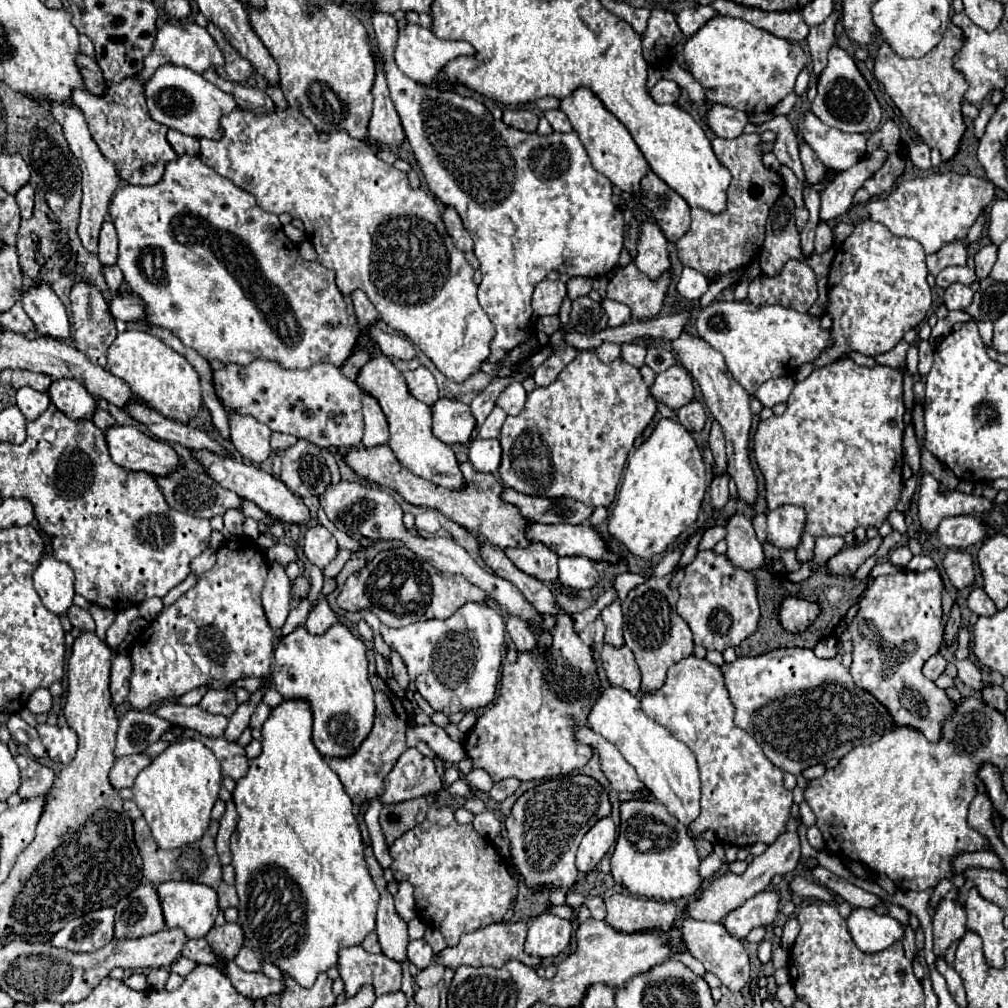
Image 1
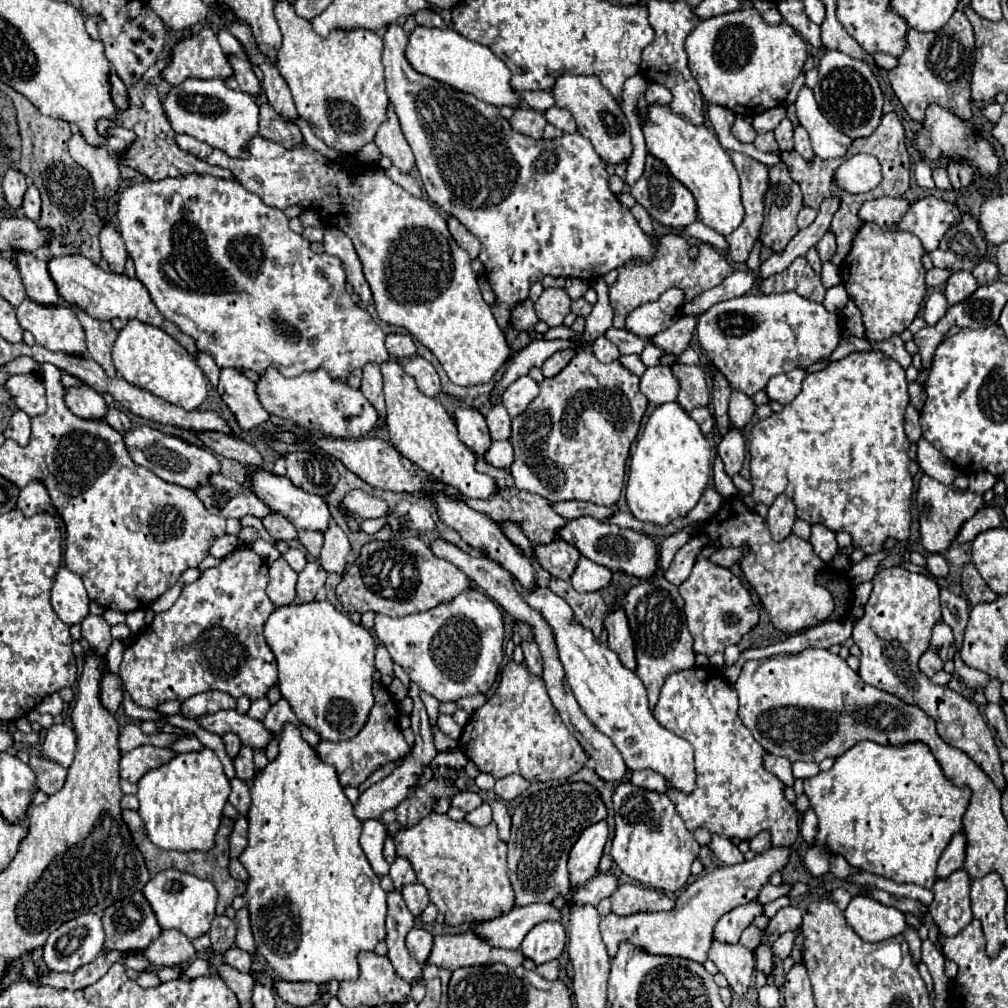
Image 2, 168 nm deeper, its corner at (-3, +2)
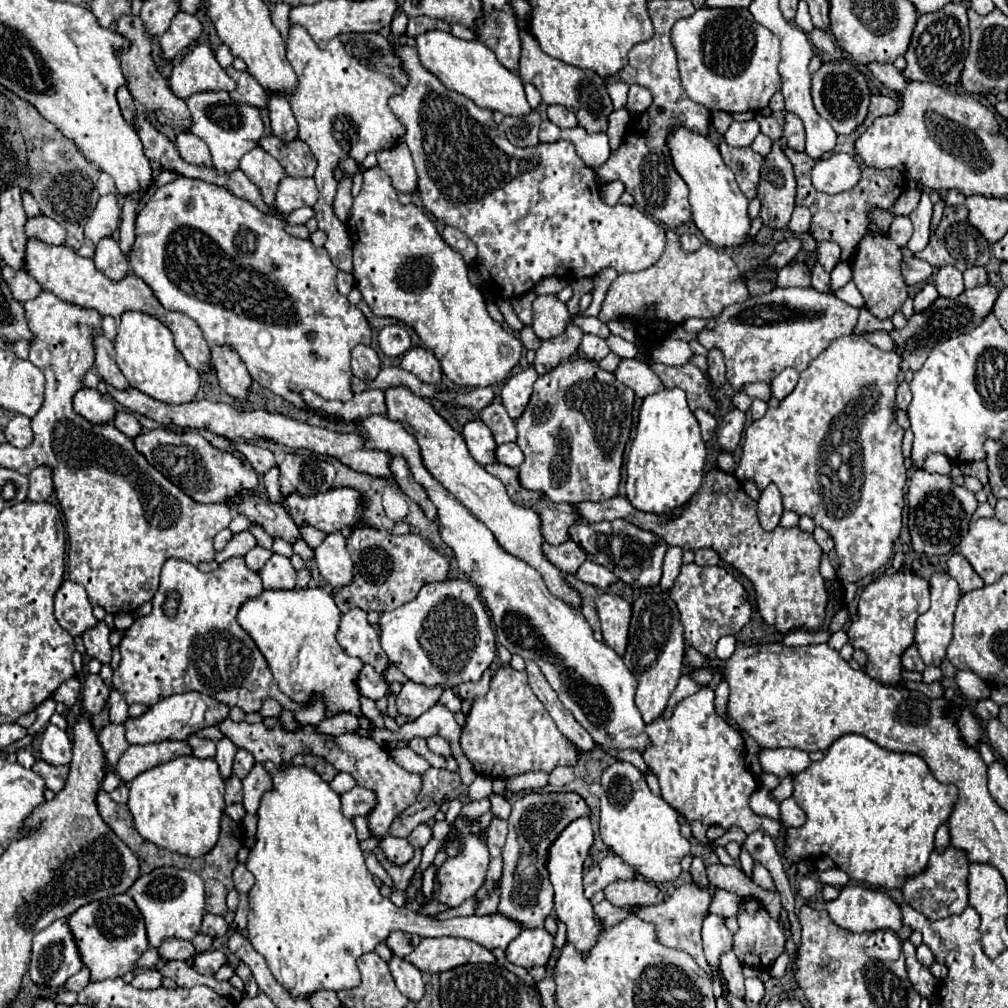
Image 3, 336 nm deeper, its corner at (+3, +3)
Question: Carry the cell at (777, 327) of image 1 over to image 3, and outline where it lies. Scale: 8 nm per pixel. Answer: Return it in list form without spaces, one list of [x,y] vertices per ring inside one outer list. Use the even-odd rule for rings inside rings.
[[[774,288],[762,296],[754,296],[742,304],[734,304],[726,308],[716,318],[714,330],[698,332],[698,342],[702,346],[720,348],[726,360],[726,380],[738,390],[748,382],[770,382],[784,368],[796,368],[798,372],[806,370],[808,364],[826,350],[826,346],[840,336],[852,334],[858,322],[860,308],[850,306],[836,298],[834,294],[820,294],[814,288]]]

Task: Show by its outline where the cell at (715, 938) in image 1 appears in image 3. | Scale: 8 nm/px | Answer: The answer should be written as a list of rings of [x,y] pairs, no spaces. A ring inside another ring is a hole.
[[[726,952],[720,958],[720,968],[728,980],[728,990],[730,994],[744,998],[744,974],[742,974],[742,964],[734,956],[734,952]]]

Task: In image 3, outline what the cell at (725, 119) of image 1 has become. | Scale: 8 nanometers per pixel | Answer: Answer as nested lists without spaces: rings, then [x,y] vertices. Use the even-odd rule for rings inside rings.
[[[748,120],[748,122],[732,122],[728,132],[724,134],[724,140],[730,144],[730,146],[736,146],[736,148],[744,148],[744,146],[750,146],[752,140],[758,136],[760,128],[756,124],[756,120]]]

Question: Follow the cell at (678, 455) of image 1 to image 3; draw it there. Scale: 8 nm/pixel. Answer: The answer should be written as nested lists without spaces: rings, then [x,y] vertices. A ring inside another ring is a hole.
[[[664,388],[652,396],[646,396],[640,406],[636,438],[632,440],[632,448],[626,460],[626,498],[630,504],[642,512],[666,514],[680,506],[684,506],[700,488],[704,478],[706,464],[706,444],[700,436],[698,420],[686,402],[686,392],[682,388]]]

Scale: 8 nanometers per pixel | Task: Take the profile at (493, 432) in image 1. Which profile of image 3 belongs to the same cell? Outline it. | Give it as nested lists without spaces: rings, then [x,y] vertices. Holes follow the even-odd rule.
[[[492,402],[490,406],[486,406],[480,412],[480,420],[490,428],[490,432],[494,434],[496,444],[506,444],[506,442],[514,442],[518,438],[516,432],[516,422],[508,416],[506,408],[500,402]]]

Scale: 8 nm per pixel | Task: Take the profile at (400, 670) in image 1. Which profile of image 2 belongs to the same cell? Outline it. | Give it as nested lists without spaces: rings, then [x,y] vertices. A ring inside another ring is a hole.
[[[410,683],[410,687],[408,687],[408,697],[414,701],[414,709],[412,709],[410,719],[412,719],[412,731],[416,733],[416,743],[414,743],[414,747],[410,749],[410,753],[404,757],[404,761],[402,761],[388,777],[384,777],[382,781],[374,783],[370,789],[366,789],[366,791],[360,795],[358,803],[354,805],[354,815],[356,815],[360,821],[366,821],[366,819],[380,819],[380,815],[382,815],[384,811],[394,809],[398,803],[402,803],[402,801],[412,793],[412,789],[418,785],[418,781],[420,781],[424,769],[430,767],[432,759],[438,755],[438,751],[436,751],[436,747],[434,747],[434,741],[432,741],[432,733],[430,733],[430,721],[428,721],[428,715],[426,715],[424,705],[422,705],[422,701],[420,701],[420,689],[418,689],[416,683]]]

